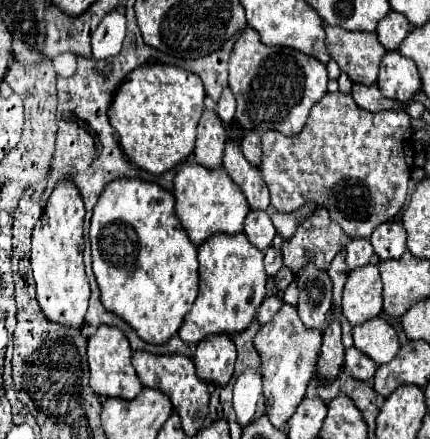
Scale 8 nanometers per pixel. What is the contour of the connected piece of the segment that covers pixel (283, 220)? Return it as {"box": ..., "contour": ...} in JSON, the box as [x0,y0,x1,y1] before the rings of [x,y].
{"box":[271,201,317,241],"contour":[[[309,201],[309,203],[301,205],[297,211],[291,211],[291,213],[279,213],[279,211],[275,211],[271,215],[271,221],[273,221],[275,229],[277,229],[277,235],[281,235],[285,241],[289,241],[295,235],[297,227],[301,225],[301,221],[305,221],[315,209],[317,209],[317,203]]]}

